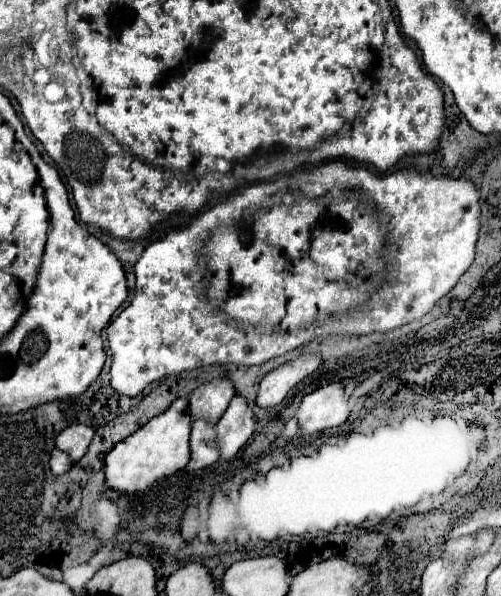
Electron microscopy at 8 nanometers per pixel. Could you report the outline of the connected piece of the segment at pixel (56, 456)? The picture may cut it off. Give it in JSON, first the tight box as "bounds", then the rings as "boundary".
{"bounds":[49,448,73,474],"boundary":[[[57,448],[51,452],[49,468],[51,468],[51,472],[53,472],[53,474],[65,474],[71,466],[73,466],[73,464],[71,464],[71,460],[67,458],[67,454],[65,454],[65,452],[61,452],[61,450],[57,450]]]}

